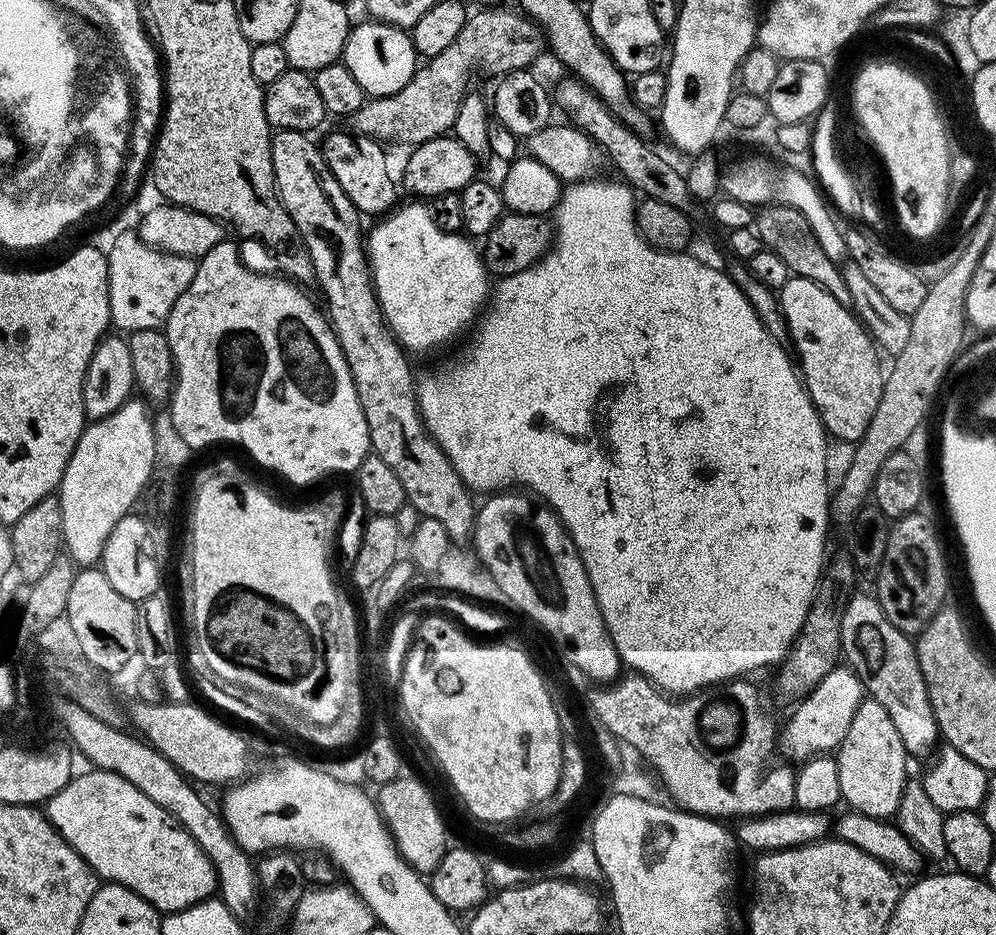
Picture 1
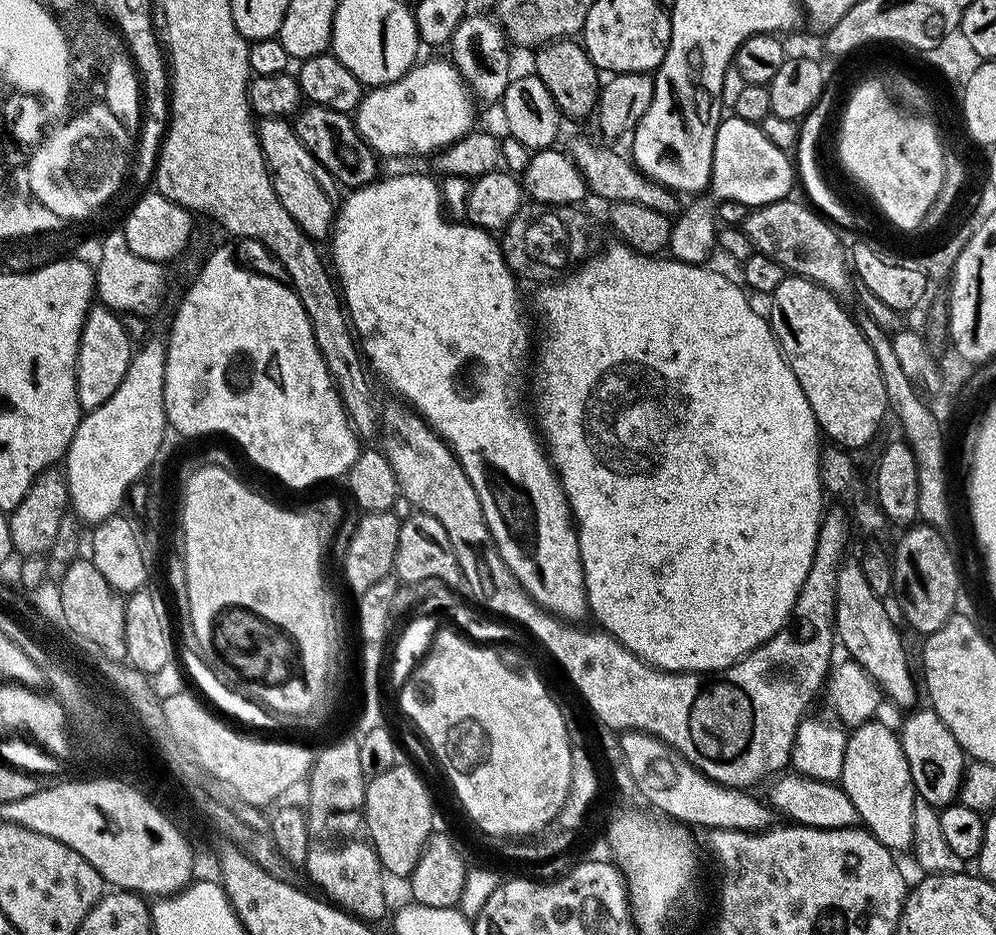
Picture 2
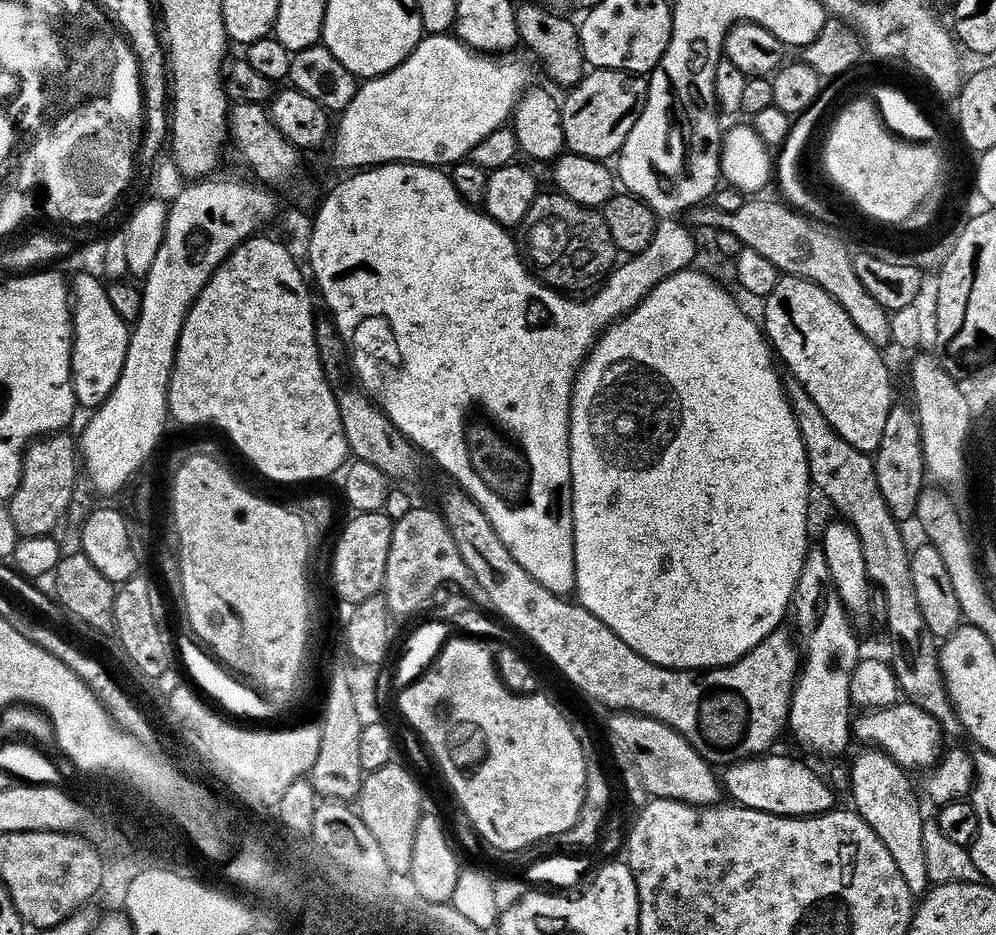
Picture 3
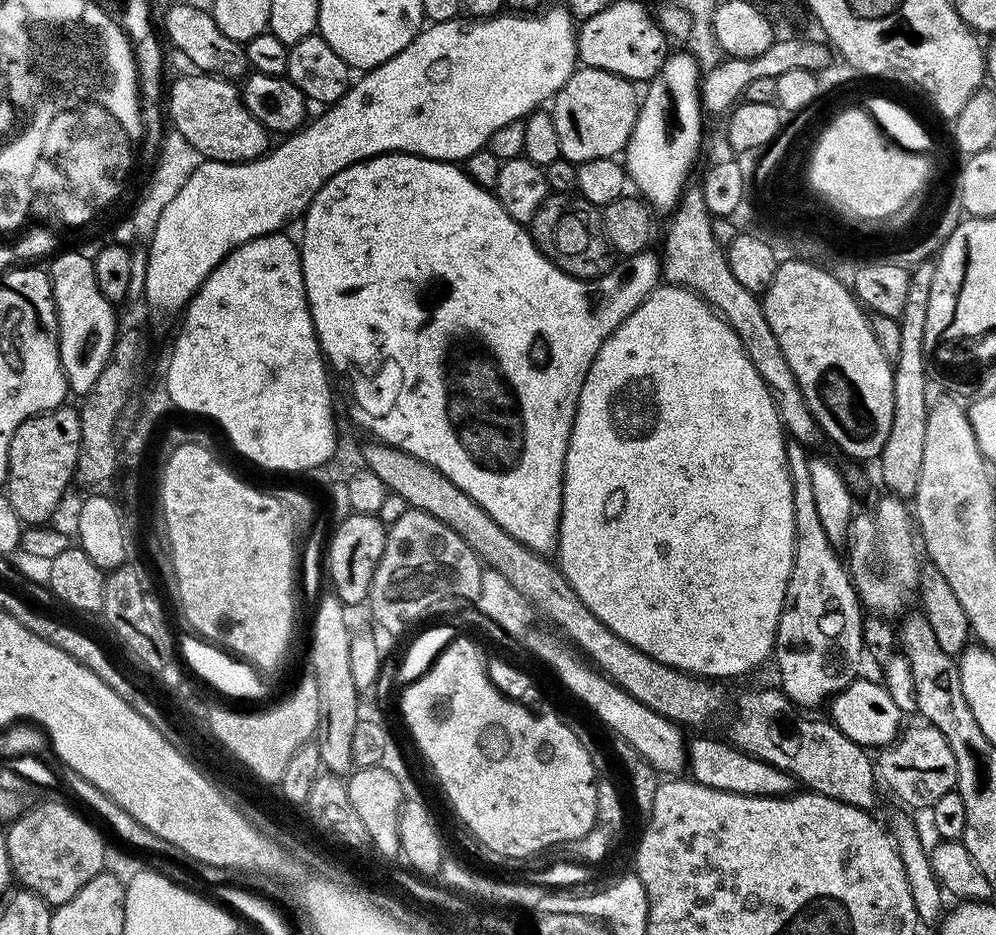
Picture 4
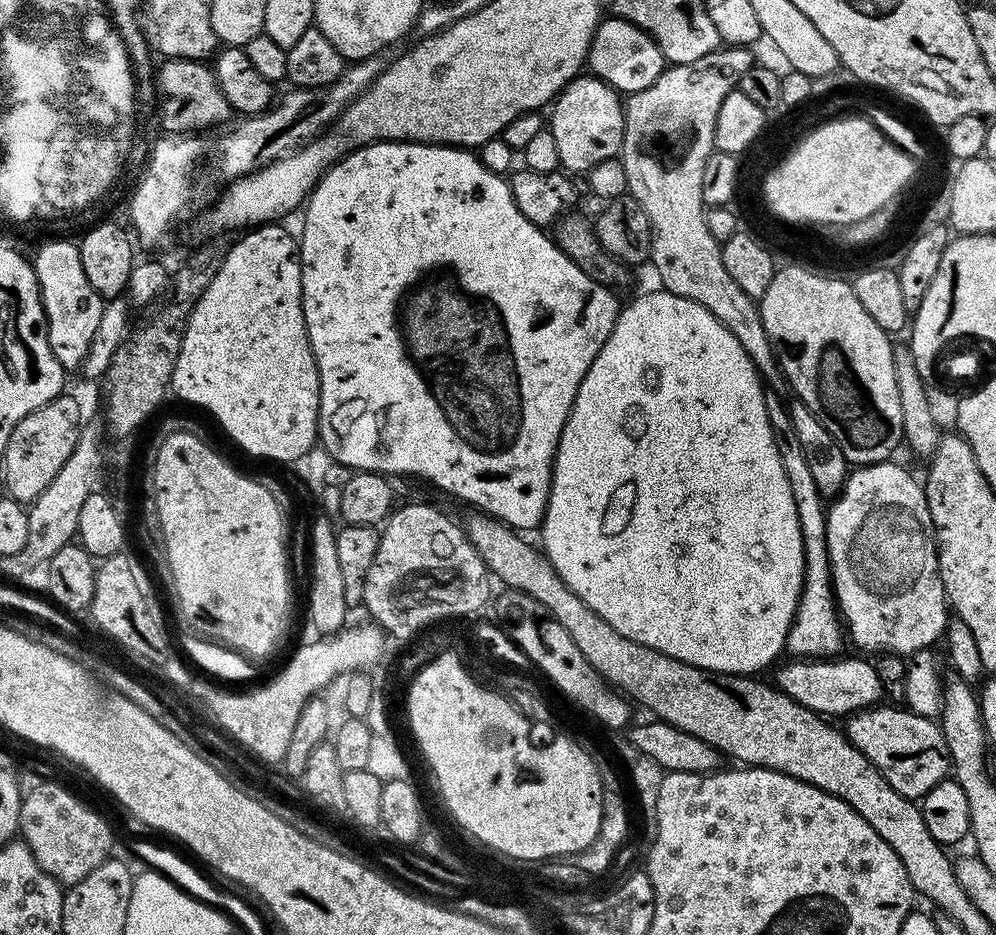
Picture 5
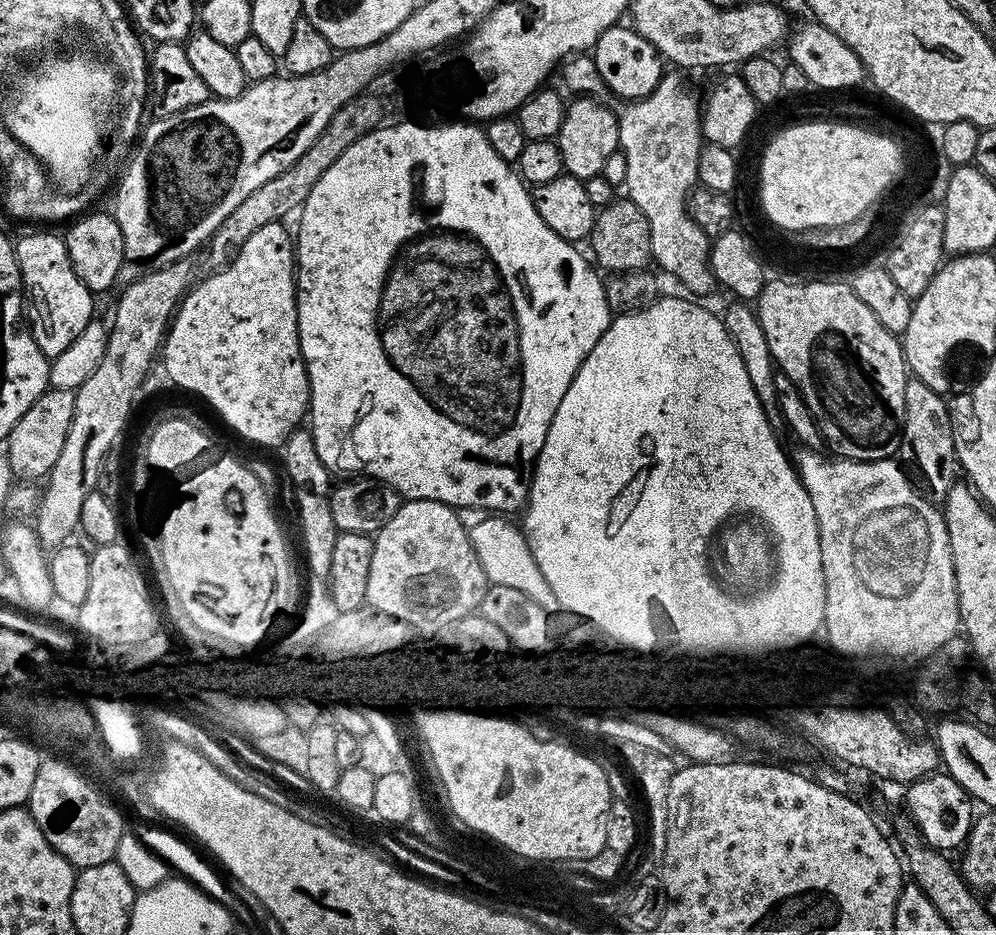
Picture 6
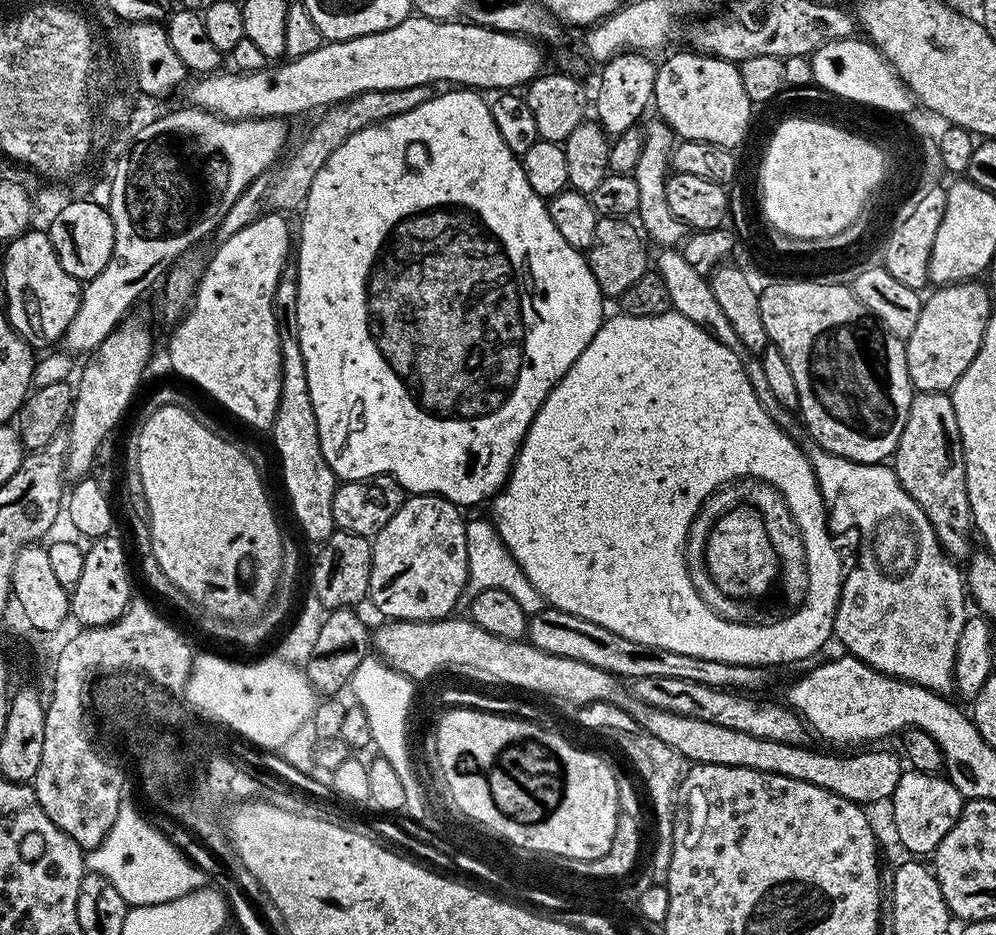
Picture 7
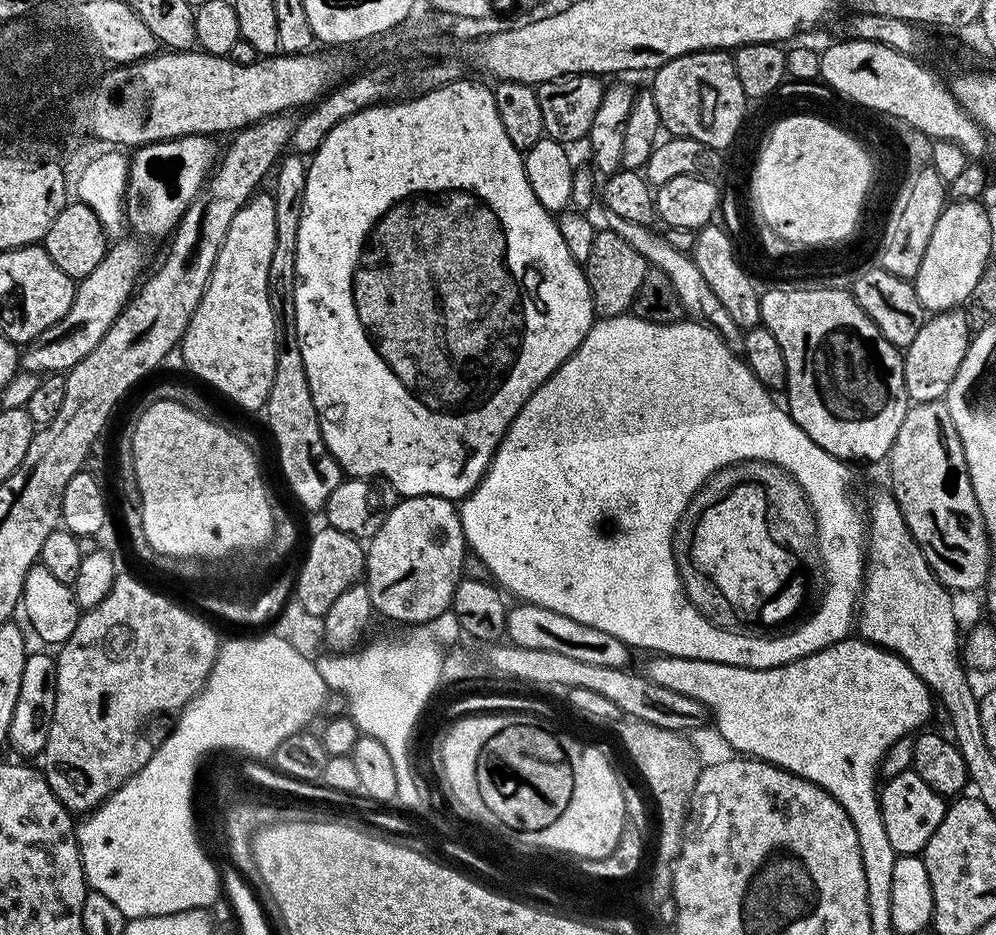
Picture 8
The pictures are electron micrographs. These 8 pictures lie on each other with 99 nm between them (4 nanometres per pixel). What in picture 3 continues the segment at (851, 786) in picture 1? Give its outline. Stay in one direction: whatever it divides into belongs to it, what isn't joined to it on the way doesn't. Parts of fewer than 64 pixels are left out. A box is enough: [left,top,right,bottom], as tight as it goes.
[851,746,930,898]

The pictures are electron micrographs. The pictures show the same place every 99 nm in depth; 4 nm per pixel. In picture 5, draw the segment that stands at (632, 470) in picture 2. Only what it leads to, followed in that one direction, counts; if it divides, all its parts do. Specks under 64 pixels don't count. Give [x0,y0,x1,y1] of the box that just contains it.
[538,290,804,674]

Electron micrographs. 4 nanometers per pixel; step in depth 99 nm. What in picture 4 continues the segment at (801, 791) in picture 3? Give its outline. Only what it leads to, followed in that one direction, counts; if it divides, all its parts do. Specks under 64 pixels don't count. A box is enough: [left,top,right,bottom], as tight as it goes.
[687,738,794,796]

